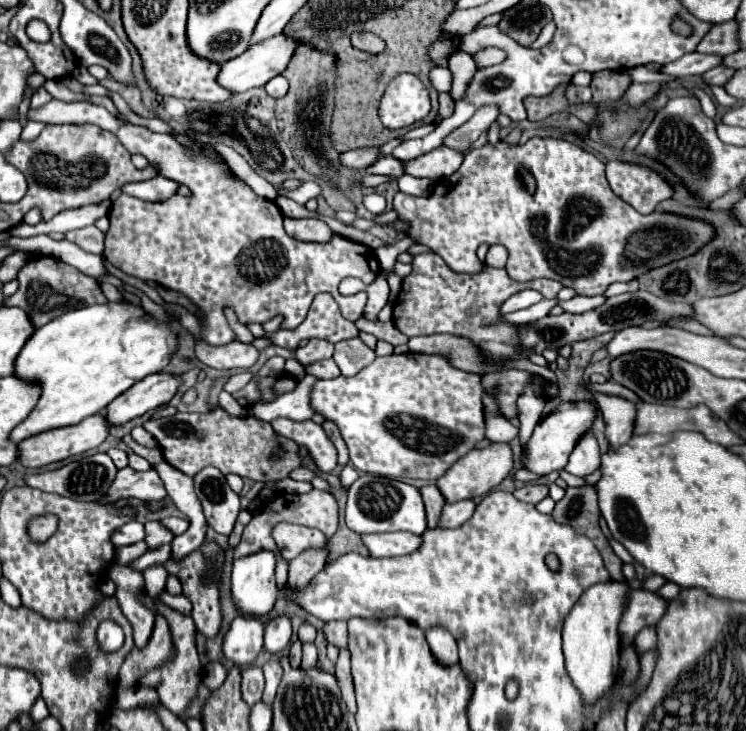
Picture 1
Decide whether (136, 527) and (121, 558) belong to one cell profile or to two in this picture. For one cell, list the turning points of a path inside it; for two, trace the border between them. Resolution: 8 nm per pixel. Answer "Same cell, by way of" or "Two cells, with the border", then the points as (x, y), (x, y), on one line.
Two cells, with the border (116, 547), (130, 546), (130, 544), (136, 544), (136, 542), (145, 540)

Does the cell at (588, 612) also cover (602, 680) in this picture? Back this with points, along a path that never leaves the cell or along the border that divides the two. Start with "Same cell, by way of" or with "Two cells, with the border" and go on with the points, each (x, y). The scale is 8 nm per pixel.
Same cell, by way of (598, 645)

